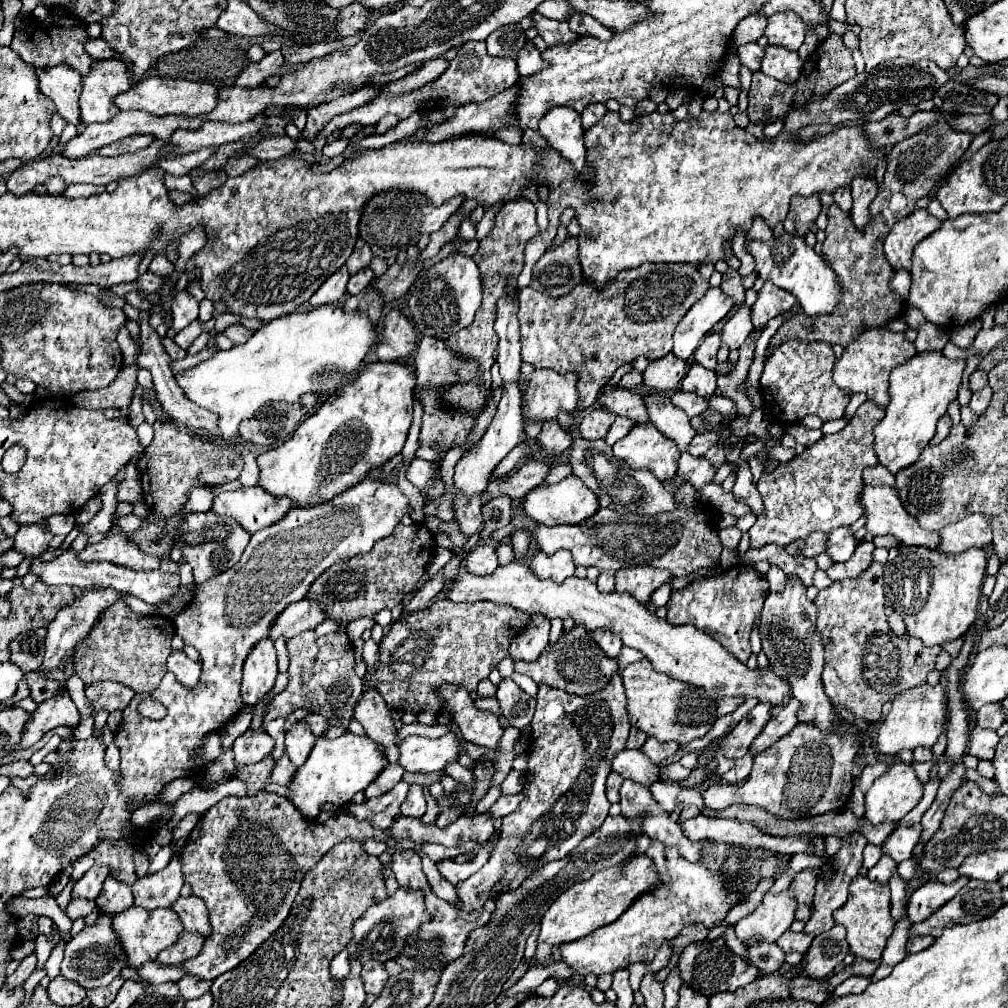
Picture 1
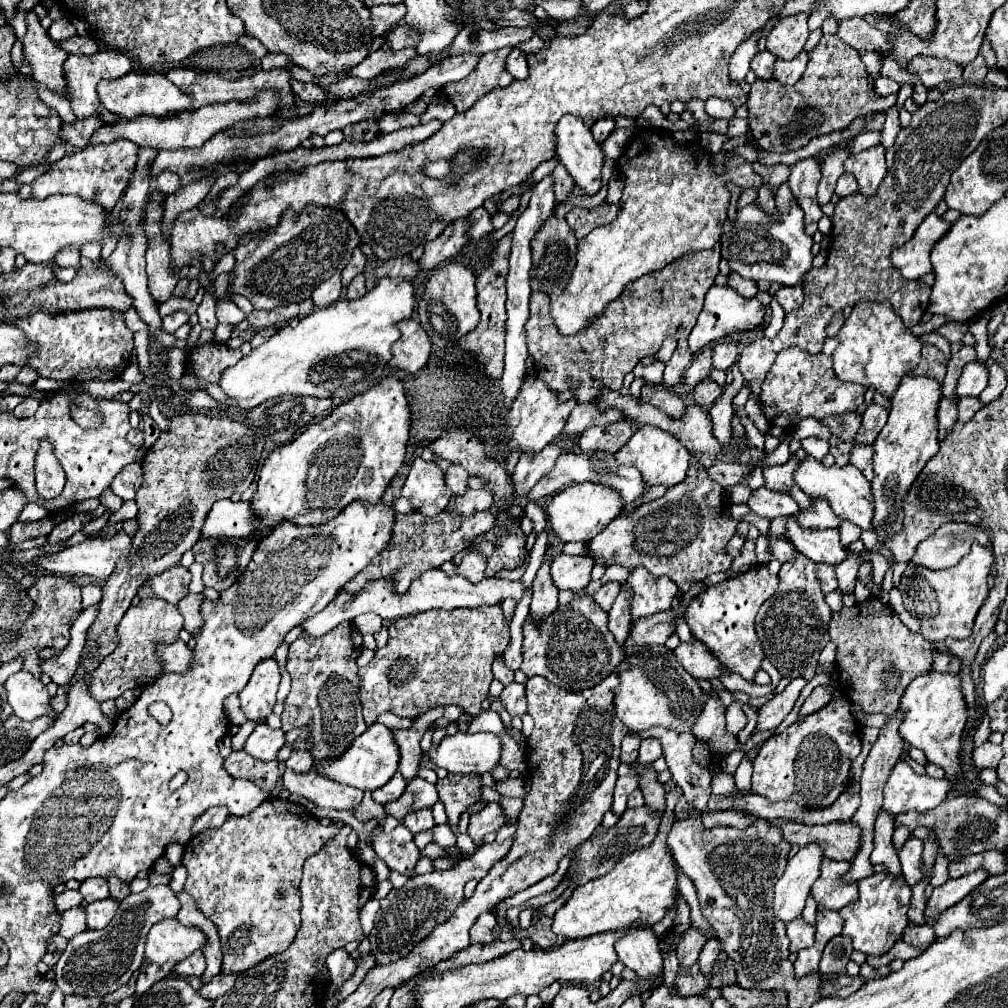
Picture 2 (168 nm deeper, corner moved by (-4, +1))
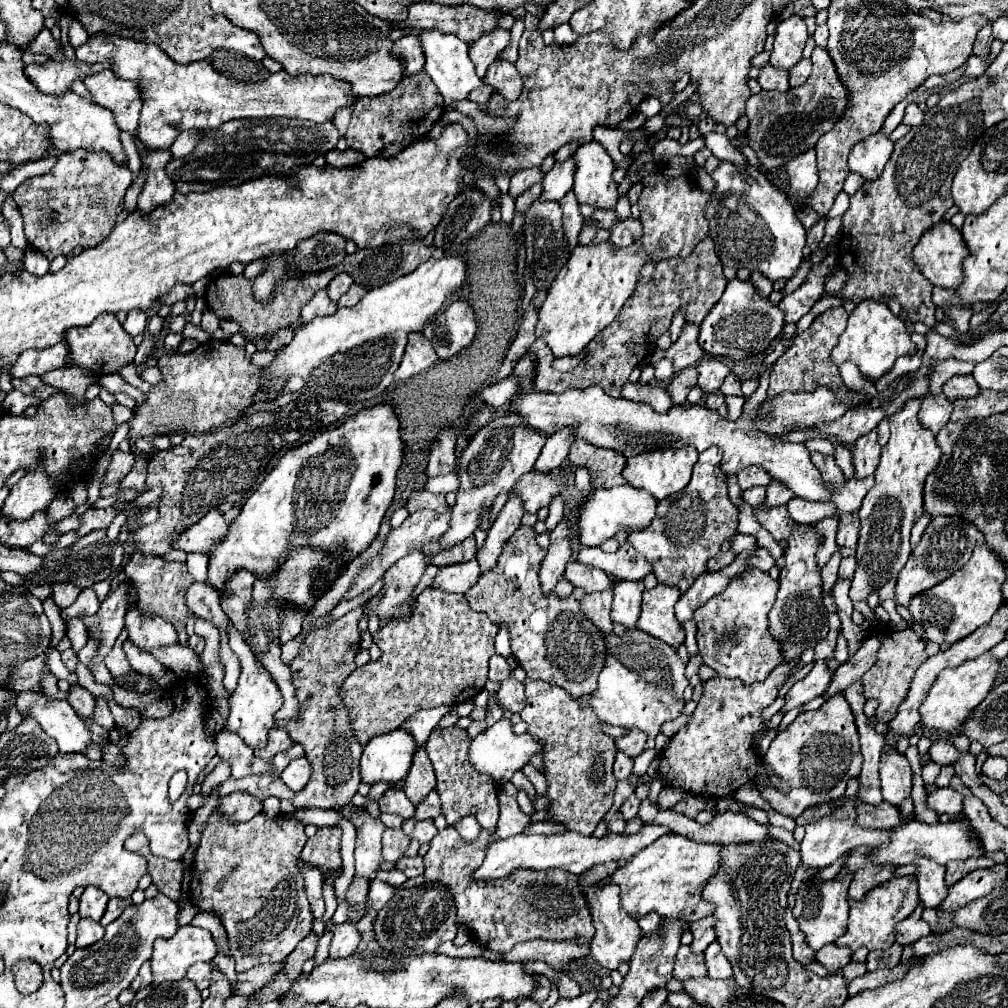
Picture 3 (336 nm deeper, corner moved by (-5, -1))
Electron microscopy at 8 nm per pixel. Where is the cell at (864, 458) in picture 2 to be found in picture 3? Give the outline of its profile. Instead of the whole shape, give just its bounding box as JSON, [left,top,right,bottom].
[852,430,880,478]

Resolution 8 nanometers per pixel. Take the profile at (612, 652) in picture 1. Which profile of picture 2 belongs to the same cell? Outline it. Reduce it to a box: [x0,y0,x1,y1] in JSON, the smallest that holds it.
[609,586,631,644]

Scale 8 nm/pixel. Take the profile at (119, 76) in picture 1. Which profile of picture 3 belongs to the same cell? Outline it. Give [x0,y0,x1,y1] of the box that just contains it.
[26,60,112,96]

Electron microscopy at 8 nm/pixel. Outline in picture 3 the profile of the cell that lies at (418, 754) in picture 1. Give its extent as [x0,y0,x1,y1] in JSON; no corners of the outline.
[468,718,542,782]

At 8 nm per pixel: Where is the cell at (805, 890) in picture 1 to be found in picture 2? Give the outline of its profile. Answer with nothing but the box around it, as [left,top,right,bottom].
[811,858,857,910]

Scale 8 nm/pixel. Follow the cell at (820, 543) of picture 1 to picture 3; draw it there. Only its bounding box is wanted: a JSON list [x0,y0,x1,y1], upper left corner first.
[748,548,776,572]

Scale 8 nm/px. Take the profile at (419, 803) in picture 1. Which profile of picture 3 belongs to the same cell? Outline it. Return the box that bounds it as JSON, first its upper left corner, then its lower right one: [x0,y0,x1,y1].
[402,818,436,844]

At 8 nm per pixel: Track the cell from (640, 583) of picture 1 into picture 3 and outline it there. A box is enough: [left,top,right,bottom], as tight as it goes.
[636,584,684,648]

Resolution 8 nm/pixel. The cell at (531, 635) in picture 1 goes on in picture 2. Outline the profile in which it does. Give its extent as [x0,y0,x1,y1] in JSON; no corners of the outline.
[529,554,559,624]

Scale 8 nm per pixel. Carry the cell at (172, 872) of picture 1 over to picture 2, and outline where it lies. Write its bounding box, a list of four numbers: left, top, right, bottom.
[55,886,179,996]

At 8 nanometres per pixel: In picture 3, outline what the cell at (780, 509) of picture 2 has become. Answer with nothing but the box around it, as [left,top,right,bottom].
[786,496,834,526]

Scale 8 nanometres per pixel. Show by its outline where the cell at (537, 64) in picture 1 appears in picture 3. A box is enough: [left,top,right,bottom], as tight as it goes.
[488,60,522,100]

